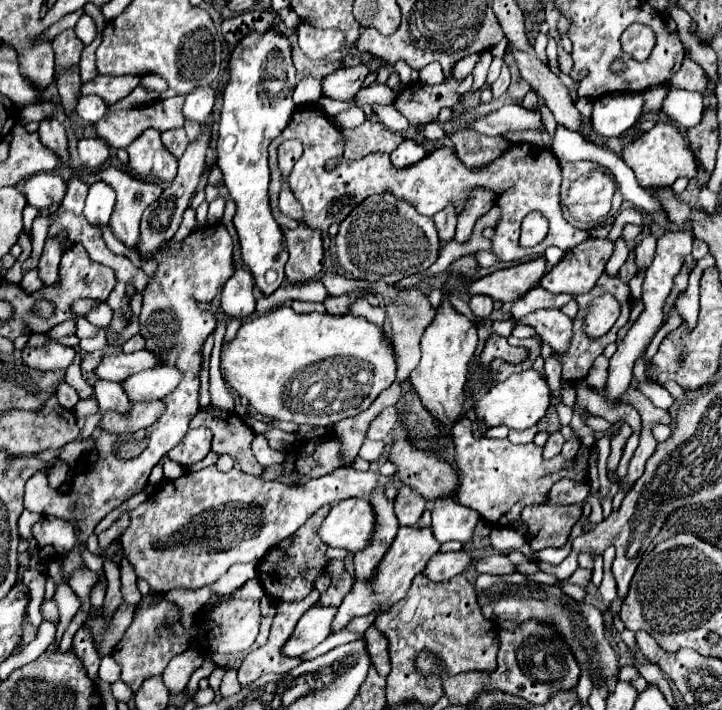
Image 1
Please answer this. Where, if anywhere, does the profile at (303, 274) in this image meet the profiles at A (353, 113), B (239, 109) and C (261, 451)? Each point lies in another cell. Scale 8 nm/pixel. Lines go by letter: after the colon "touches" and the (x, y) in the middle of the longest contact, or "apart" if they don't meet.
A: apart
B: touches (287, 250)
C: apart

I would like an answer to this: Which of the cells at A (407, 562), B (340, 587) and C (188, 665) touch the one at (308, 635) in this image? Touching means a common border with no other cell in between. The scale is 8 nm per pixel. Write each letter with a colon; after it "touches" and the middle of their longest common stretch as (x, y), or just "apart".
A: touches (332, 621)
B: touches (326, 606)
C: apart

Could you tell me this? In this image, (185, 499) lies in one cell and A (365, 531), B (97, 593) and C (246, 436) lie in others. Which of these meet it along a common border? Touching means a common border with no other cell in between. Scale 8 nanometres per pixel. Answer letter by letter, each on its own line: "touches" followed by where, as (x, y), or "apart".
A: touches (348, 498)
B: apart
C: touches (247, 473)

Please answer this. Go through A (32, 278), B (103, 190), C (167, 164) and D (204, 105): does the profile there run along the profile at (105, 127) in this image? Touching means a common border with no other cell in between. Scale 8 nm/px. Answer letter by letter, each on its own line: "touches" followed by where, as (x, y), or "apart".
A: apart
B: apart
C: touches (141, 133)
D: touches (182, 108)

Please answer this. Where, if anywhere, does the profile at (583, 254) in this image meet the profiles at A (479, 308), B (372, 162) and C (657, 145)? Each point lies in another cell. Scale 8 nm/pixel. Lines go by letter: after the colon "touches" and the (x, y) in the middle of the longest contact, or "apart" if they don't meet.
A: apart
B: touches (578, 244)
C: apart

